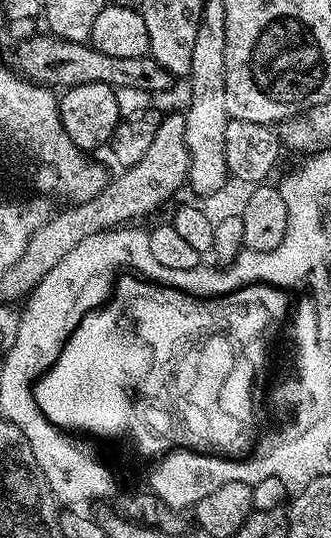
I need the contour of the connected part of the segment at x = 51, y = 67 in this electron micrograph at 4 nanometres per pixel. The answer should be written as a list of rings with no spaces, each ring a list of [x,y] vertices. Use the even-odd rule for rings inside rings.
[[[50,34],[30,36],[24,48],[27,49],[23,52],[23,61],[17,64],[17,68],[35,84],[60,84],[60,89],[66,90],[73,86],[81,86],[85,82],[105,82],[114,89],[132,88],[152,94],[167,92],[173,84],[172,76],[149,54],[137,58],[113,58],[109,54],[101,54],[96,48],[91,47],[90,43],[69,42]]]

